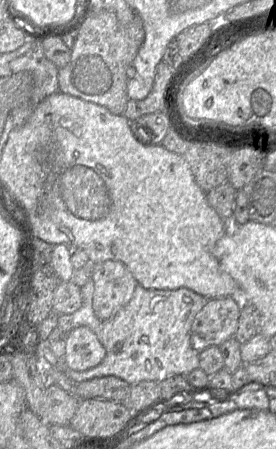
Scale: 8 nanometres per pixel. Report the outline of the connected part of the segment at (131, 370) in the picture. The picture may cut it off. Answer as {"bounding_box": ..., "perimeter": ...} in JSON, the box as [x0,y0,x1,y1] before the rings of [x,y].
{"bounding_box":[36,279,207,385],"perimeter":[[[89,279],[81,287],[82,306],[72,316],[72,328],[89,327],[106,350],[102,362],[86,371],[74,371],[65,362],[65,340],[57,340],[53,349],[45,347],[36,336],[36,356],[62,371],[75,383],[94,378],[114,376],[129,385],[142,381],[159,382],[170,376],[187,374],[198,368],[198,352],[190,343],[190,330],[197,313],[207,299],[186,288],[175,290],[145,289],[137,284],[131,300],[115,315],[105,321],[97,318],[93,310],[94,283]]]}

